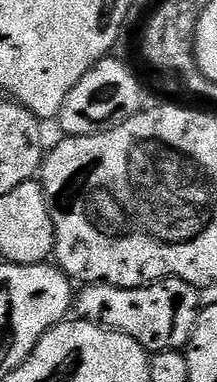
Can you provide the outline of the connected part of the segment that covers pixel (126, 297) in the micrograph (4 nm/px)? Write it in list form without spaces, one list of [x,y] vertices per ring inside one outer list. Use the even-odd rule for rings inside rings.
[[[168,277],[164,281],[151,281],[149,285],[141,285],[135,289],[125,289],[115,285],[83,284],[76,293],[76,313],[81,320],[93,321],[103,325],[105,329],[115,329],[118,333],[136,339],[151,354],[163,353],[169,349],[185,350],[192,339],[192,331],[198,322],[200,312],[200,293],[195,286],[179,277]]]

